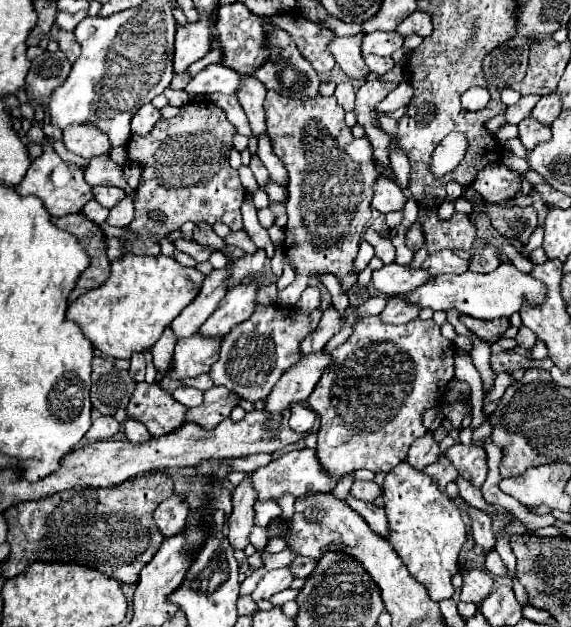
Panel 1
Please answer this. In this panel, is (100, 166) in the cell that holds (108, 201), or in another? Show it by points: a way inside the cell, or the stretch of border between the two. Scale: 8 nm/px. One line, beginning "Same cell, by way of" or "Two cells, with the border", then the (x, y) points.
Two cells, with the border (92, 188), (103, 185), (119, 187), (120, 189), (124, 189), (127, 195)

